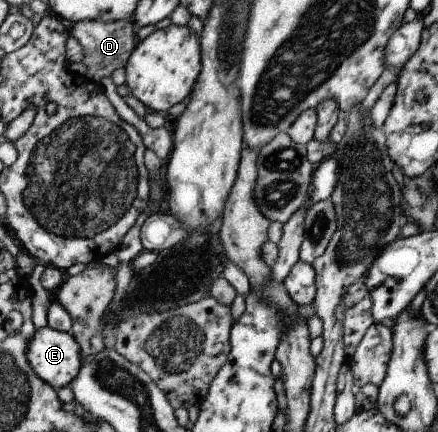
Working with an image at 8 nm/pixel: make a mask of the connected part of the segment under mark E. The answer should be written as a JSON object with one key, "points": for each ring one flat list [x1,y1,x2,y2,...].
{"points":[[50,326,34,334,27,356,36,375,57,391,70,385,82,367,83,357,76,338]]}

